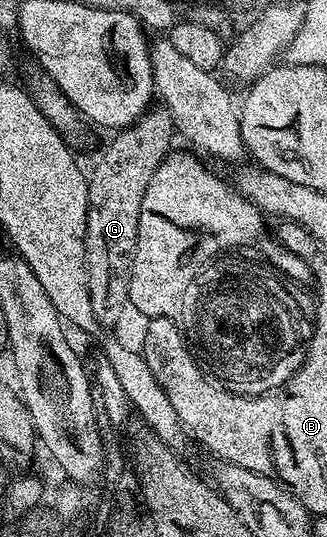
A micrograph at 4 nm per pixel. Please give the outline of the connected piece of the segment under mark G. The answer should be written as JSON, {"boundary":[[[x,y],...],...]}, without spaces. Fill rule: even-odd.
{"boundary":[[[152,106],[143,113],[141,119],[135,121],[130,128],[125,128],[114,133],[115,136],[111,140],[111,145],[103,152],[103,157],[95,164],[95,169],[90,170],[89,179],[87,181],[88,186],[88,218],[85,219],[85,260],[84,268],[88,275],[88,290],[90,305],[93,308],[93,318],[104,329],[111,330],[115,323],[123,316],[123,311],[128,311],[129,301],[127,295],[129,294],[129,278],[131,277],[131,259],[135,256],[135,247],[137,246],[137,226],[139,225],[139,219],[141,218],[141,198],[145,198],[145,190],[149,186],[149,182],[153,178],[153,174],[157,170],[157,166],[166,156],[172,151],[173,145],[171,145],[171,139],[176,139],[177,133],[173,118],[170,116],[170,110],[164,106]]]}

